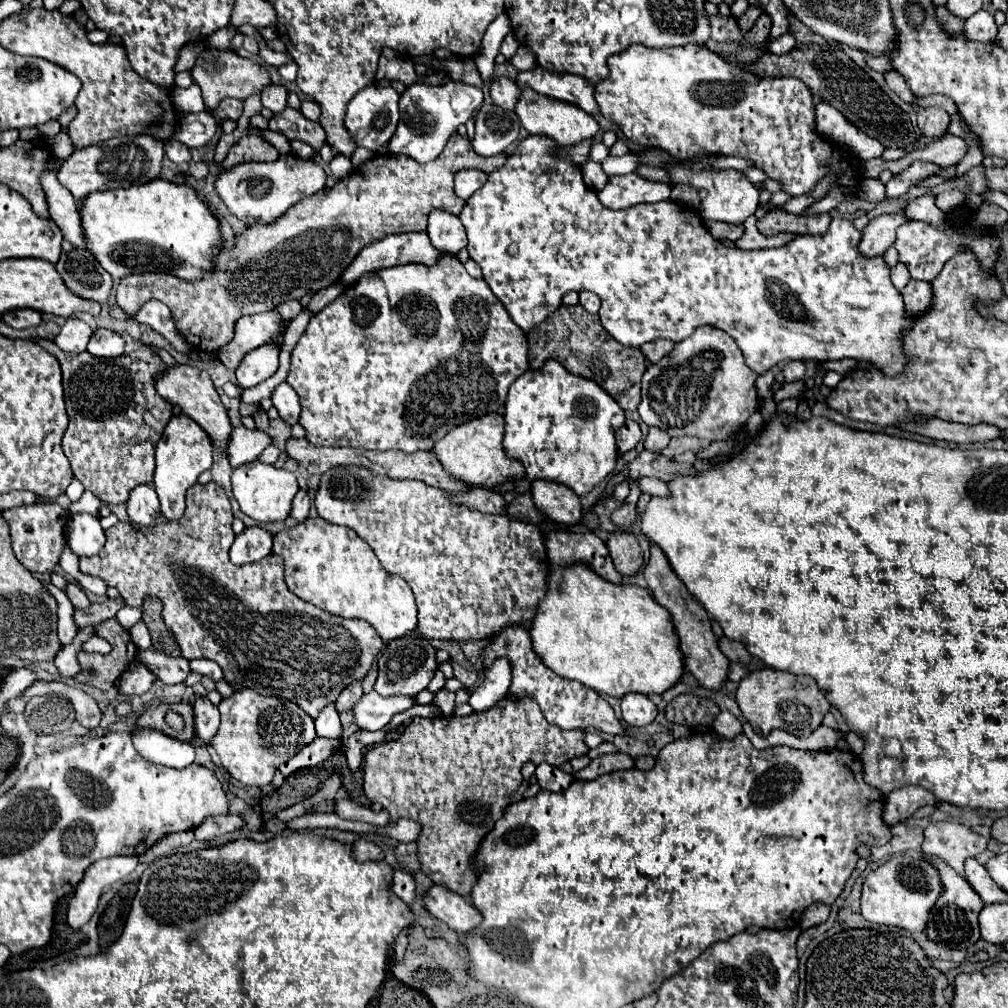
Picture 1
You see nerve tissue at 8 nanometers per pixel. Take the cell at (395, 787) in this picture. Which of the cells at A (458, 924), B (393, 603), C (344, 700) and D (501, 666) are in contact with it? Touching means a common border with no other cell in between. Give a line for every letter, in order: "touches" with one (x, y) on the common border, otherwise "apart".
A: touches (452, 890)
B: apart
C: apart
D: touches (492, 707)

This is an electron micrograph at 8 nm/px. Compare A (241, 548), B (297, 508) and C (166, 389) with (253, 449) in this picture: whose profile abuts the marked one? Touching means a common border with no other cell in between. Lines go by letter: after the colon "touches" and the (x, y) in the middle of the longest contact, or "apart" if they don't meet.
A: apart
B: apart
C: touches (228, 437)

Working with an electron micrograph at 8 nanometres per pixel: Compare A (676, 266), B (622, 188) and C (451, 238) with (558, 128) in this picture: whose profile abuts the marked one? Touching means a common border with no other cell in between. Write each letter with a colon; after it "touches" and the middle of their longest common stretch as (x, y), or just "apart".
A: touches (547, 136)
B: apart
C: apart

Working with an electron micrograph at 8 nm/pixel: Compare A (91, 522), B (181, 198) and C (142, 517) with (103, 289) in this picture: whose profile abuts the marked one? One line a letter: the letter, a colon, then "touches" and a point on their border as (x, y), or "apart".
A: apart
B: touches (100, 264)
C: apart

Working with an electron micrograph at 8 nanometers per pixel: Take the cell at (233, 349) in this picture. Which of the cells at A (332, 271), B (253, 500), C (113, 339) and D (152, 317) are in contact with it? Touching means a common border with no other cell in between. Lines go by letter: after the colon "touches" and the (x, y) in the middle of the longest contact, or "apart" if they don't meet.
A: touches (237, 320)
B: apart
C: apart
D: apart

